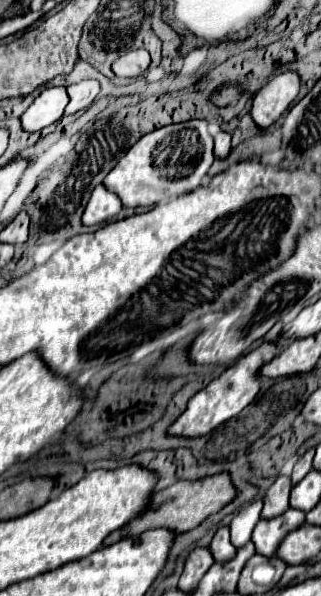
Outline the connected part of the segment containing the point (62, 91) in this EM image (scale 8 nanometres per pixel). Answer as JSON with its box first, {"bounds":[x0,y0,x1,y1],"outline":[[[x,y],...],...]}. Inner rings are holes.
{"bounds":[22,86,68,132],"outline":[[[52,86],[38,94],[30,108],[22,114],[22,128],[26,132],[38,132],[48,124],[62,118],[68,104],[68,94],[64,86]]]}

